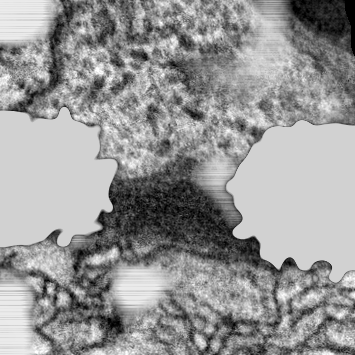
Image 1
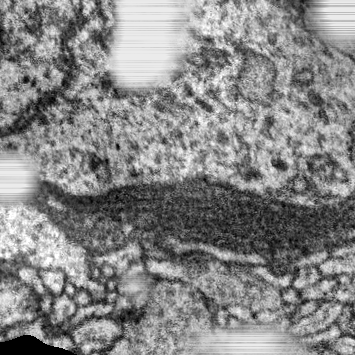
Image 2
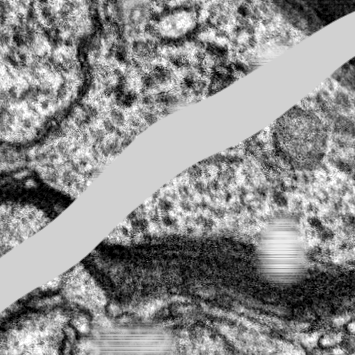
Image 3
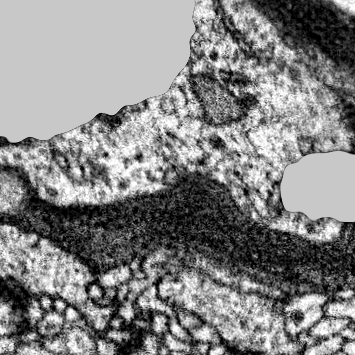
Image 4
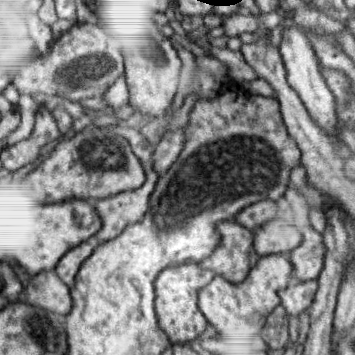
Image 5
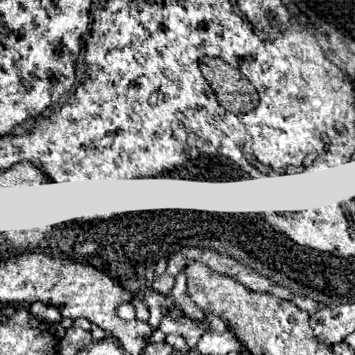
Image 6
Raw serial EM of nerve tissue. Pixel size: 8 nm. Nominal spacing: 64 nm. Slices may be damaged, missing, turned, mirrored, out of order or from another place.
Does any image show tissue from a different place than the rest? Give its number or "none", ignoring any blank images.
5

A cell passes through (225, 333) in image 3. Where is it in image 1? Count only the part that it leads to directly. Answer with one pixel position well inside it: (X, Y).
(232, 293)

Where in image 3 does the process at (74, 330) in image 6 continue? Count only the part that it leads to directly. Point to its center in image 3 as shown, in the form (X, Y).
(86, 351)

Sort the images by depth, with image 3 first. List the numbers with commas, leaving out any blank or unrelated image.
3, 2, 1, 4, 6

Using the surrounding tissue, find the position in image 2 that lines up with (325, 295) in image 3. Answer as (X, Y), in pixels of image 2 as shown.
(294, 237)

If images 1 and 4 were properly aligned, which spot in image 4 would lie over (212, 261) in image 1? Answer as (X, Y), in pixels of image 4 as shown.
(223, 289)

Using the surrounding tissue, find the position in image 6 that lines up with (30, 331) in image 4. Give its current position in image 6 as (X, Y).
(57, 354)

